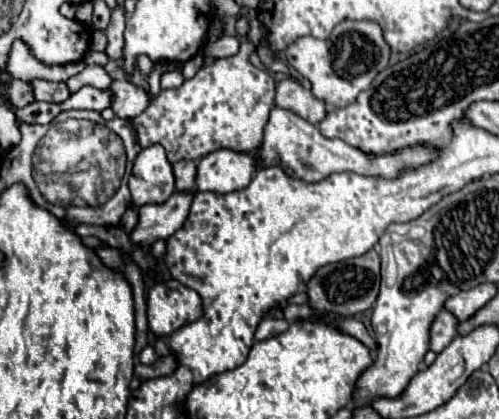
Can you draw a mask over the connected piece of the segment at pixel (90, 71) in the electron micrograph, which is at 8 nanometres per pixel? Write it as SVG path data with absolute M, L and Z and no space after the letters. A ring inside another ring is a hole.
M88 65L85 68L85 72L81 72L81 74L77 74L77 76L67 80L67 86L69 86L71 92L77 92L85 84L89 84L93 88L105 90L105 88L109 88L113 84L113 78L105 72L102 66Z

